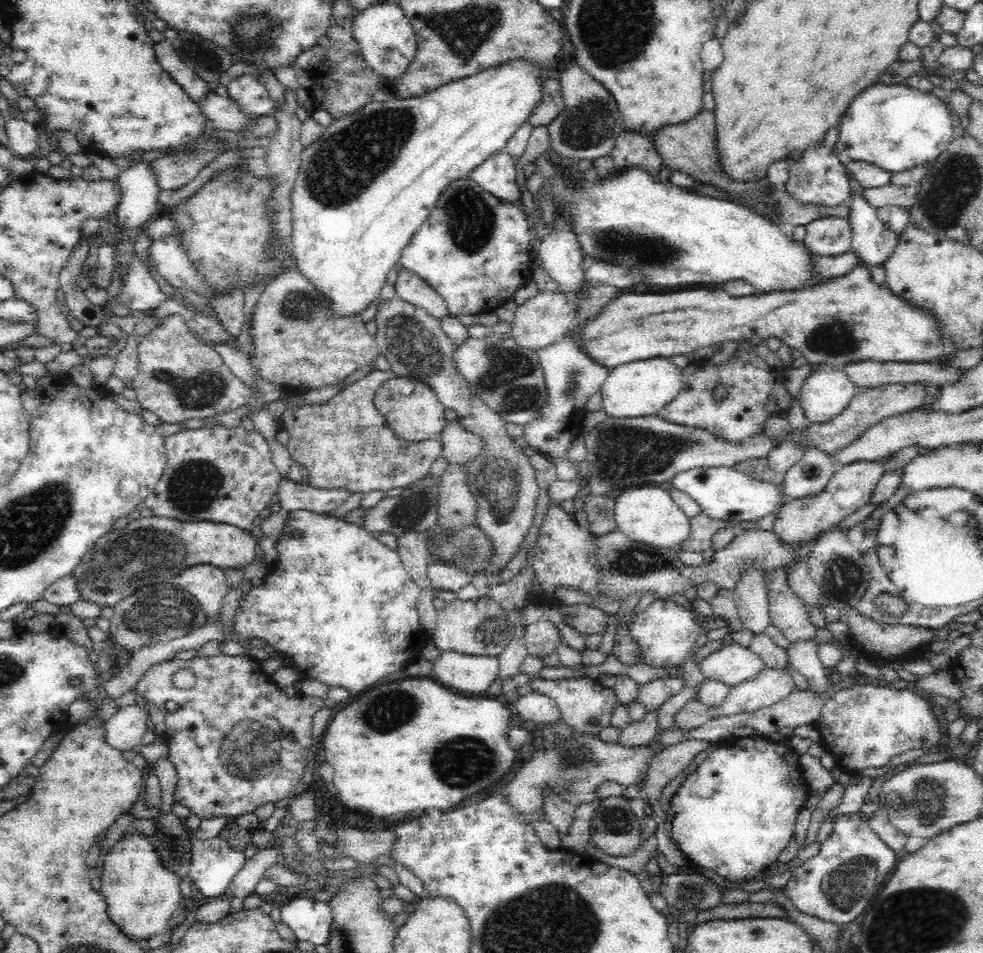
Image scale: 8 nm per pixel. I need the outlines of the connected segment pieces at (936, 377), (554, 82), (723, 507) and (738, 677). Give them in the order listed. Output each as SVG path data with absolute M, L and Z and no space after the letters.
M862 360L840 368L856 387L878 387L887 384L933 384L942 387L946 382L956 382L963 372L954 368L941 368L926 363L878 363Z
M548 78L542 84L542 99L537 106L530 112L526 123L532 127L548 126L556 115L560 114L564 108L560 80Z
M692 468L691 470L676 474L670 480L676 489L692 497L700 505L702 513L716 520L743 521L759 520L778 510L782 502L782 487L776 485L775 481L756 481L745 473L739 472L736 468Z
M738 643L722 645L698 665L706 679L719 680L730 687L754 678L765 666L756 653Z

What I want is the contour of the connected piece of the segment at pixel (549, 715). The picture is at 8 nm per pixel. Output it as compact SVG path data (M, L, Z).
M540 692L526 693L518 696L514 706L518 710L518 714L524 720L534 720L537 727L542 724L553 724L561 718L561 714L555 700Z

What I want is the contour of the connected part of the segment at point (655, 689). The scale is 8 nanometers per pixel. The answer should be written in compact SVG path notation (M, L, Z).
M681 676L657 678L639 685L637 700L644 703L649 711L657 710L664 702L676 696L682 688L684 688L684 679Z

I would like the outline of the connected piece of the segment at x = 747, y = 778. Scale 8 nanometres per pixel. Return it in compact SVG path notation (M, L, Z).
M761 735L736 737L734 742L711 752L693 775L690 798L672 798L674 820L670 828L673 844L678 844L688 862L710 868L731 883L756 882L756 876L776 862L778 854L790 842L796 814L804 808L802 798L798 800L798 796L804 796L809 788L799 769L799 755L790 746L768 741Z

